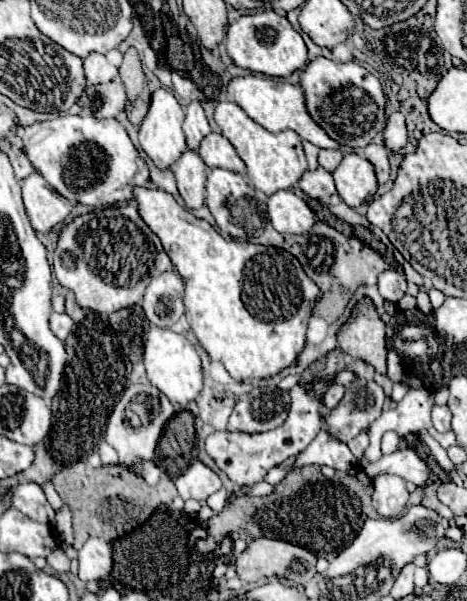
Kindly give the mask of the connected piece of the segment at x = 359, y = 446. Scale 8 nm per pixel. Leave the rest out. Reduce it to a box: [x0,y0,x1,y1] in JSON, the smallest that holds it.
[348,434,368,462]

